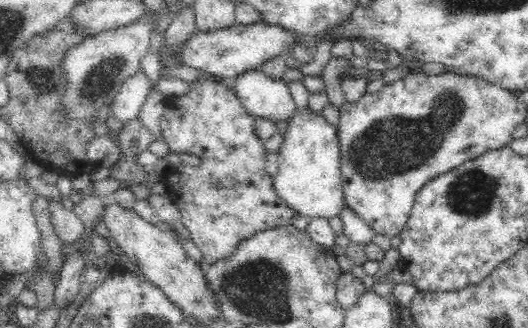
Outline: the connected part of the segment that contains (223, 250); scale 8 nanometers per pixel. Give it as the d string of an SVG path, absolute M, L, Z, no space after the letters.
M198 78L198 80L189 82L190 89L186 94L180 96L165 96L165 108L166 110L162 113L159 120L160 130L162 131L164 141L168 146L168 152L174 152L176 154L196 154L202 159L203 165L198 170L198 178L186 178L186 164L182 164L179 167L174 166L173 171L180 173L179 183L172 185L173 193L170 194L174 200L181 213L181 221L186 228L190 231L190 240L192 240L198 248L202 251L203 260L207 264L211 262L221 260L221 258L227 257L230 253L234 252L234 249L238 244L240 244L246 238L250 238L258 230L266 230L267 228L274 228L277 226L290 225L290 218L296 216L296 213L292 213L288 205L274 192L273 189L273 177L266 174L265 162L266 155L268 153L267 147L265 146L264 140L260 139L258 134L256 134L256 117L246 110L246 107L240 102L238 95L235 93L234 87L231 81L224 79L214 80L214 78Z

